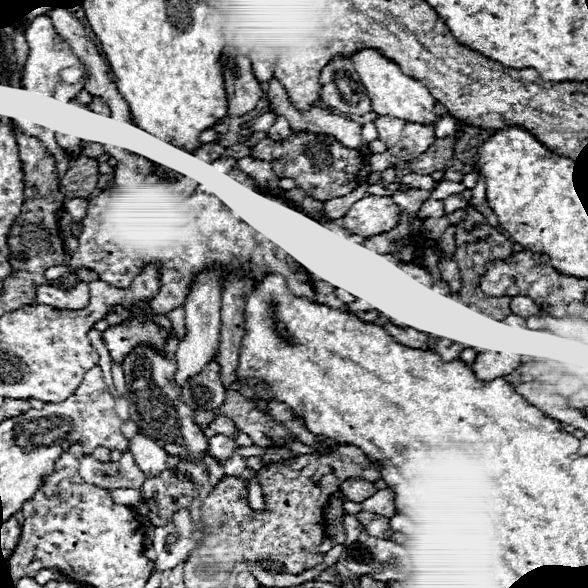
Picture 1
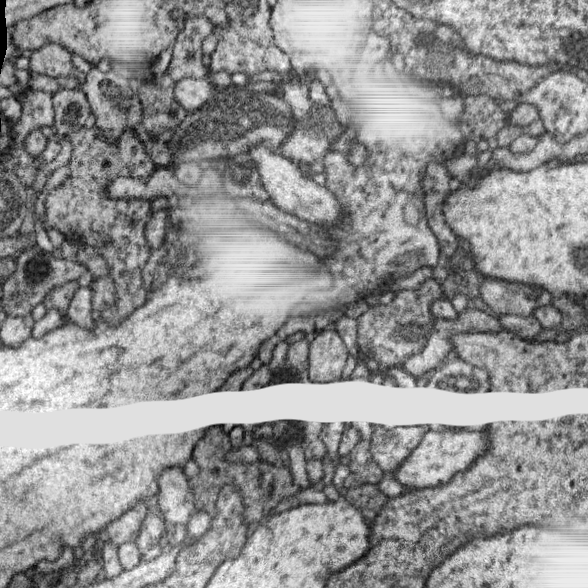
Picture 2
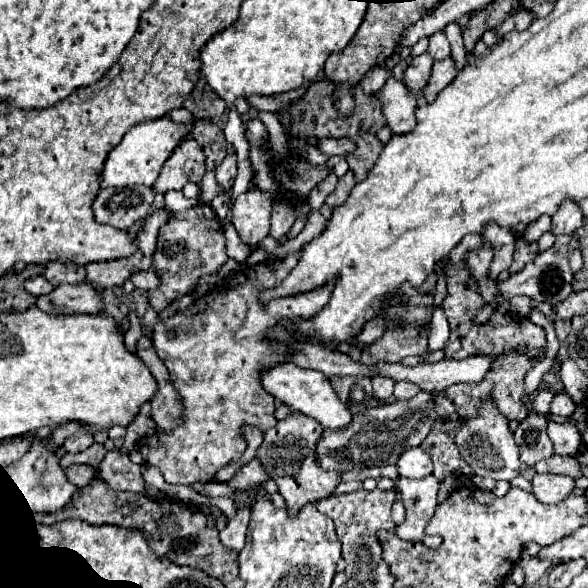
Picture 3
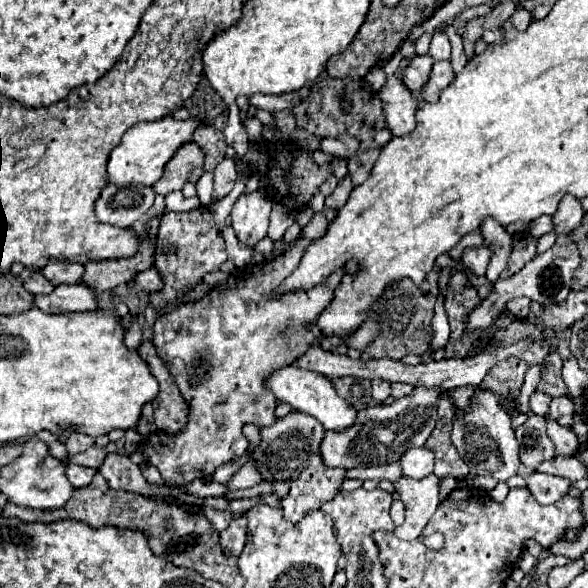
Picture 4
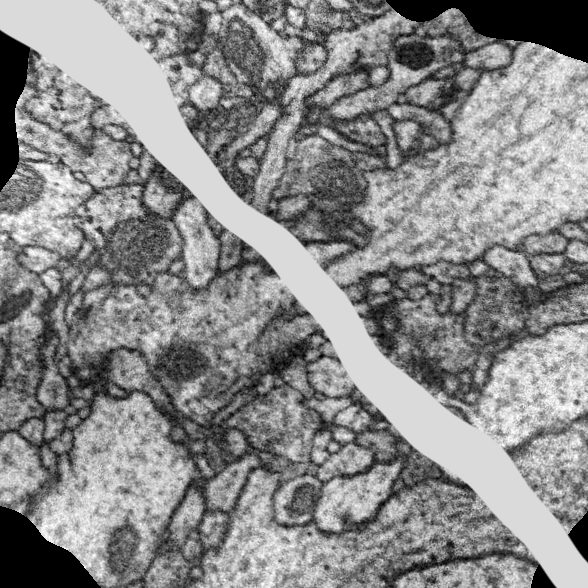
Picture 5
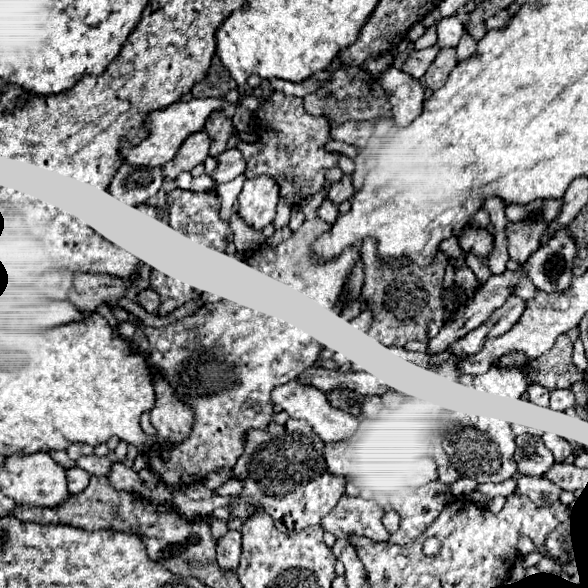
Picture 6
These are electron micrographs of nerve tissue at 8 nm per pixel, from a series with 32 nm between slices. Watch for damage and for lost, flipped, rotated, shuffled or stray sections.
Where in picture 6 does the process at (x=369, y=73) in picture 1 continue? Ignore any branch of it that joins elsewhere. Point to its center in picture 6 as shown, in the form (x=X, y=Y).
(x=168, y=129)

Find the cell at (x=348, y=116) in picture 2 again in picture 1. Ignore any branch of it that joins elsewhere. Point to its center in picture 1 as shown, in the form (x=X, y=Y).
(x=116, y=318)

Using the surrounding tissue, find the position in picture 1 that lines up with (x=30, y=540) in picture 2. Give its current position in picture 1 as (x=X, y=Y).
(x=585, y=484)

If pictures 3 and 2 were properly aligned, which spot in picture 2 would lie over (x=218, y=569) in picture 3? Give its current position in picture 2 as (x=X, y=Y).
(x=394, y=12)

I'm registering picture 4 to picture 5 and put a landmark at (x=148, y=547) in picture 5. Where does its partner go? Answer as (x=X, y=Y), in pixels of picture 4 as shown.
(x=17, y=324)

